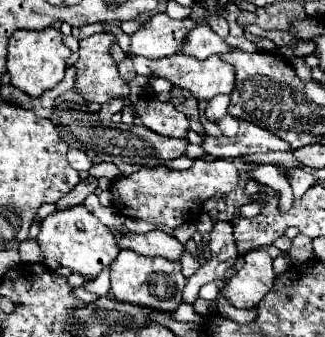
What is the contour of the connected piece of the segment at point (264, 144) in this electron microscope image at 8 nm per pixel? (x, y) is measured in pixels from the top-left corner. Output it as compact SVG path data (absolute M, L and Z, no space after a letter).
M241 121L239 133L233 139L217 141L217 151L213 155L237 159L243 155L259 153L259 151L293 151L293 147L285 143L283 139L279 139L277 135L271 135L263 127Z

